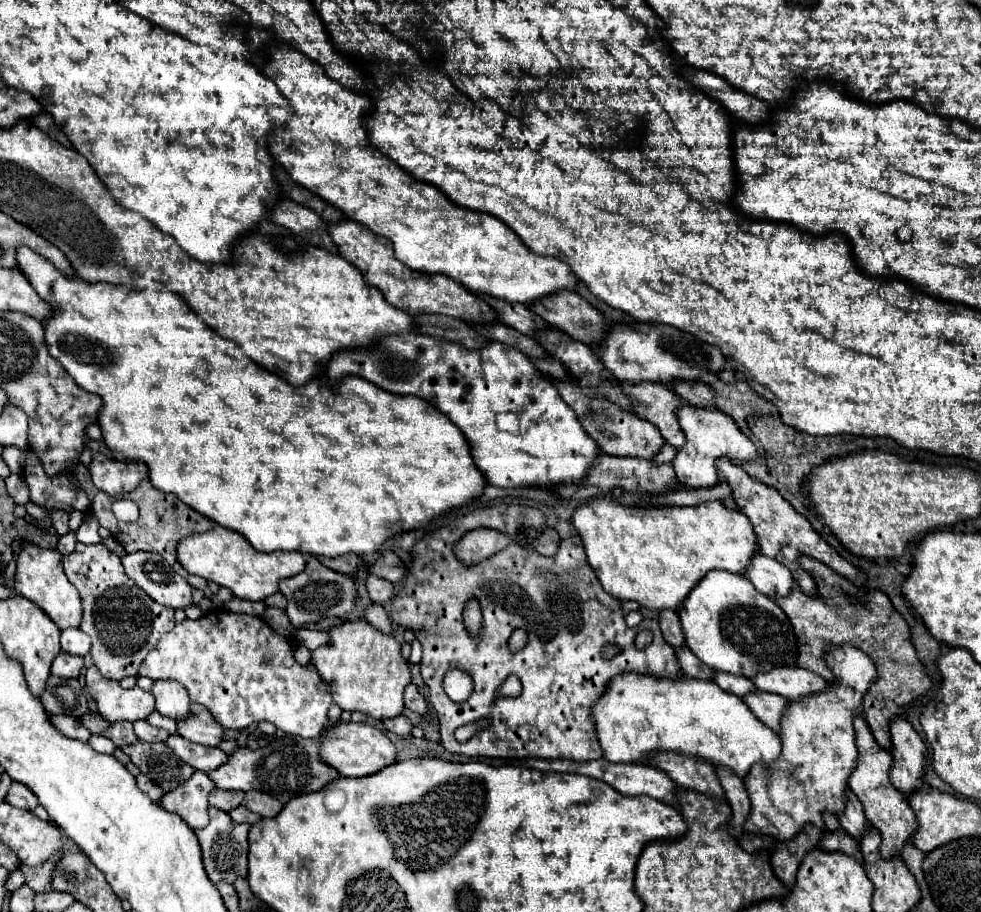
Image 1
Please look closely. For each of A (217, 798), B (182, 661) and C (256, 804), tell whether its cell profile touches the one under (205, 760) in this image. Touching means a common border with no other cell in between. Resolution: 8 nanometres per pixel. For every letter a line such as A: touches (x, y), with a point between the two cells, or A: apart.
A: apart
B: apart
C: apart

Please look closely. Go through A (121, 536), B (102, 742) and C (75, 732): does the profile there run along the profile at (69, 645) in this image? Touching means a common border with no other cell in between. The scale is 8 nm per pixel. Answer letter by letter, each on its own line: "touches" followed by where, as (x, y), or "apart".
A: apart
B: apart
C: apart

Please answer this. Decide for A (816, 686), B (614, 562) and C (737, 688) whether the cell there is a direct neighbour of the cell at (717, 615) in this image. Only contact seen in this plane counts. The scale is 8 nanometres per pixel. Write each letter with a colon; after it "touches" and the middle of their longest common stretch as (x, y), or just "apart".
A: touches (773, 668)
B: touches (703, 577)
C: touches (734, 675)

